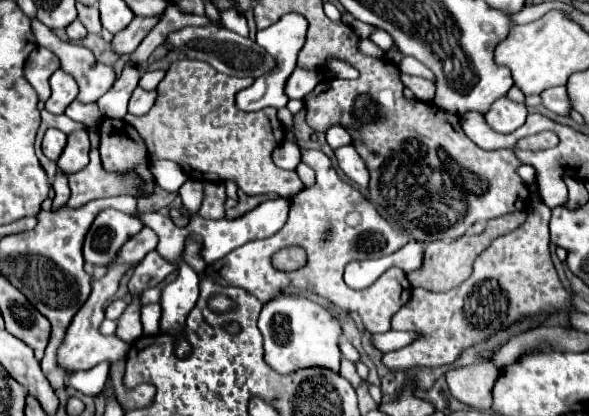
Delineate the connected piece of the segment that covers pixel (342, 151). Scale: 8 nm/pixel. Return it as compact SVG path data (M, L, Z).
M344 145L344 147L338 147L334 151L336 159L338 159L338 165L340 169L344 171L344 175L356 183L358 187L368 187L368 169L364 167L364 161L360 159L360 155L356 153L356 149L352 145Z

